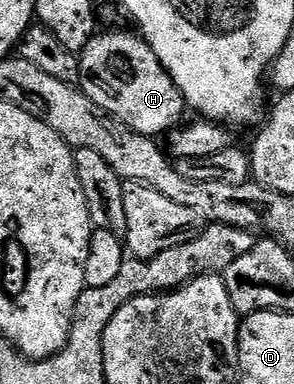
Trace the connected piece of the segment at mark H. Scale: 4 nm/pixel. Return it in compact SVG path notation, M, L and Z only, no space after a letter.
M119 30L102 34L92 38L79 54L78 85L83 93L133 132L163 136L176 129L184 121L183 94L161 60L157 60L151 45L142 37L130 38Z

